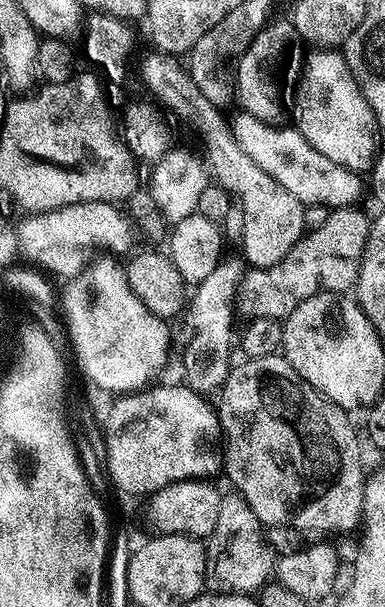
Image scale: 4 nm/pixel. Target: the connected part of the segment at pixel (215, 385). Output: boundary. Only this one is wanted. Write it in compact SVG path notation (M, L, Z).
M239 255L232 257L230 260L228 258L223 259L215 269L215 271L211 272L207 278L201 282L201 284L195 285L193 294L191 293L190 299L187 301L186 307L182 313L182 321L184 320L184 328L188 331L188 341L184 344L184 377L182 377L183 383L190 387L195 392L199 392L201 394L209 394L208 392L213 392L213 394L219 393L223 384L227 380L228 372L231 371L234 365L234 358L232 358L232 348L234 352L234 328L232 332L232 303L235 300L238 300L238 285L241 283L242 277L246 272L246 264L243 259Z

